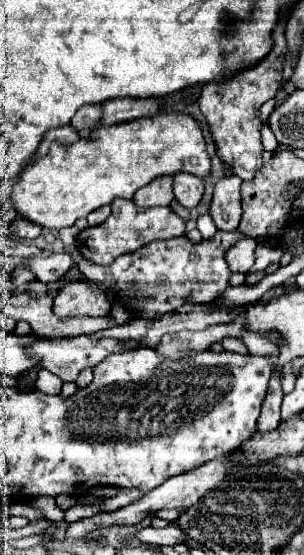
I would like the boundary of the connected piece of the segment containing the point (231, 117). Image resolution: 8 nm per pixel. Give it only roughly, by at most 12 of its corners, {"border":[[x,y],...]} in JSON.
{"border":[[286,23],[256,67],[204,85],[218,157],[250,181],[262,167],[260,107],[282,87]]}

